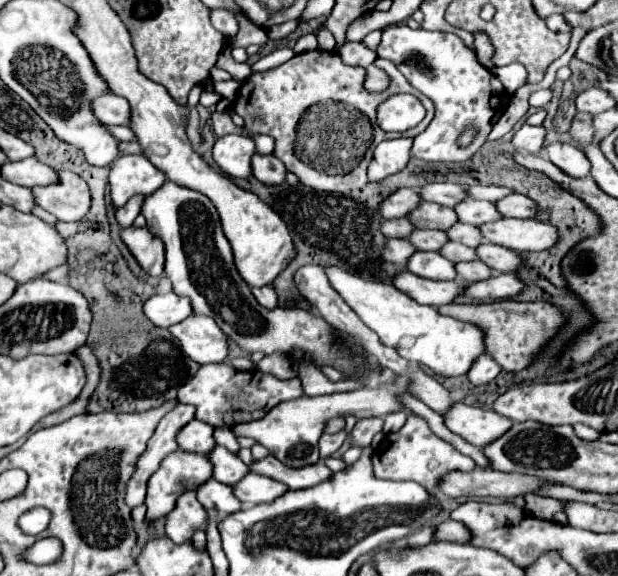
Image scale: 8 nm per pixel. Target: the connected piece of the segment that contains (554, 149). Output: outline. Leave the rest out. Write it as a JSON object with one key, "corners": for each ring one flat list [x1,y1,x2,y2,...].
{"corners":[[555,142,555,144,547,146,547,158,557,168,567,172,567,176,575,176,577,180,587,178,587,174,589,174,589,160,585,158,583,150,577,148,575,144]]}

